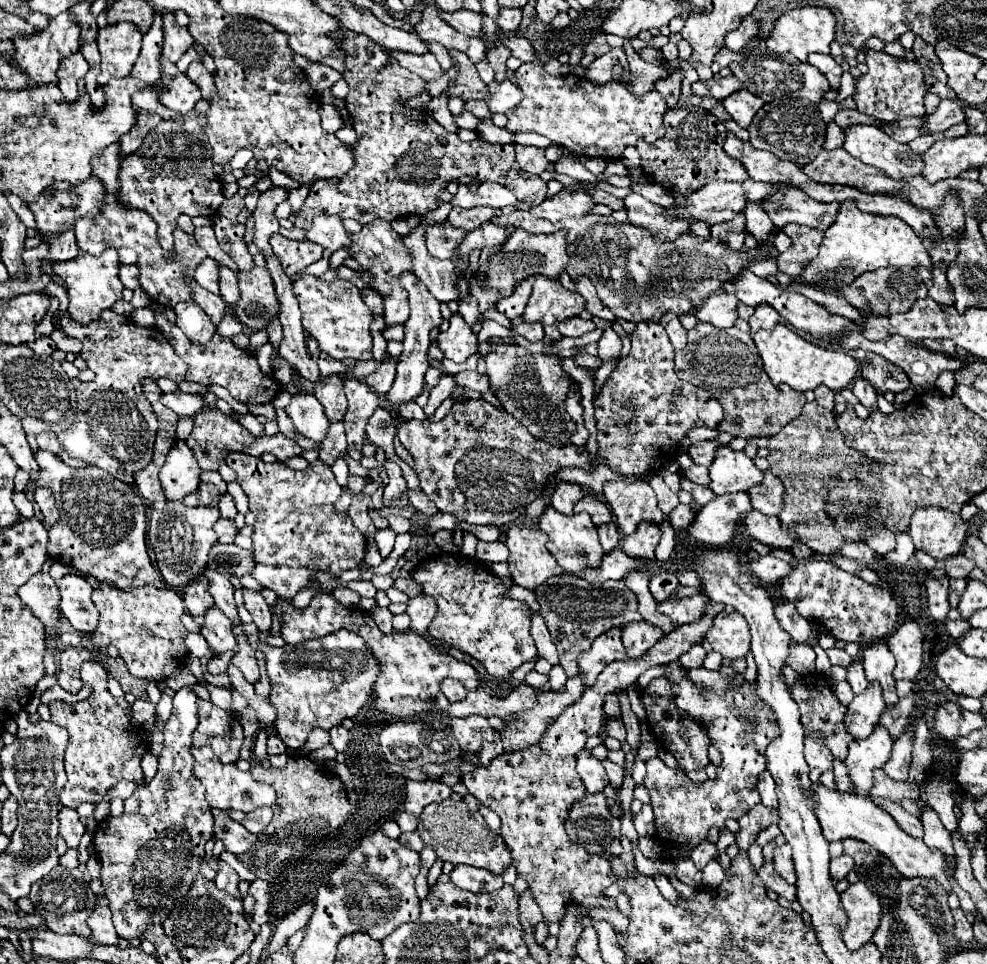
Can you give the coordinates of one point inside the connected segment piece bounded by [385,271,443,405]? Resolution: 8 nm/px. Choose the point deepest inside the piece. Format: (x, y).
(413, 363)

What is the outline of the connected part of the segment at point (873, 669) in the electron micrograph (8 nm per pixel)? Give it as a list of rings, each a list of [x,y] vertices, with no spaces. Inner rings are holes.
[[[885,641],[871,643],[869,647],[865,647],[861,659],[867,679],[879,681],[879,685],[883,687],[883,699],[887,701],[887,705],[895,705],[897,693],[895,693],[895,679],[891,675],[891,671],[895,669],[895,659],[891,657],[887,643]]]

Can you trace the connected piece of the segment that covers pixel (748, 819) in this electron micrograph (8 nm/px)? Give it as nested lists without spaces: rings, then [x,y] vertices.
[[[755,805],[749,813],[745,813],[741,819],[737,819],[739,823],[739,833],[735,833],[737,837],[737,845],[739,849],[747,849],[751,843],[755,843],[759,831],[767,829],[771,823],[779,821],[779,813],[773,809],[767,809],[765,805]]]

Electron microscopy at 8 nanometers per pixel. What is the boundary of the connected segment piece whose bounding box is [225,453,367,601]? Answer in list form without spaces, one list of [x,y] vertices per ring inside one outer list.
[[[231,453],[225,463],[235,471],[235,481],[249,497],[249,509],[257,519],[253,525],[253,577],[263,587],[273,589],[277,597],[291,601],[299,589],[317,581],[319,571],[339,577],[363,561],[367,539],[347,513],[335,511],[335,501],[343,489],[329,465],[315,461],[303,473],[289,469],[281,461],[263,463],[259,457],[245,453]]]

